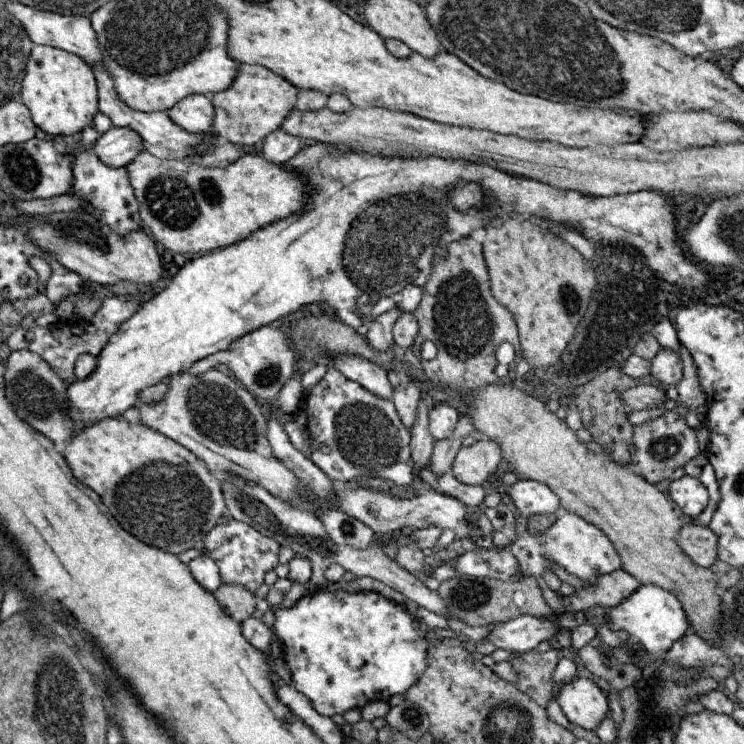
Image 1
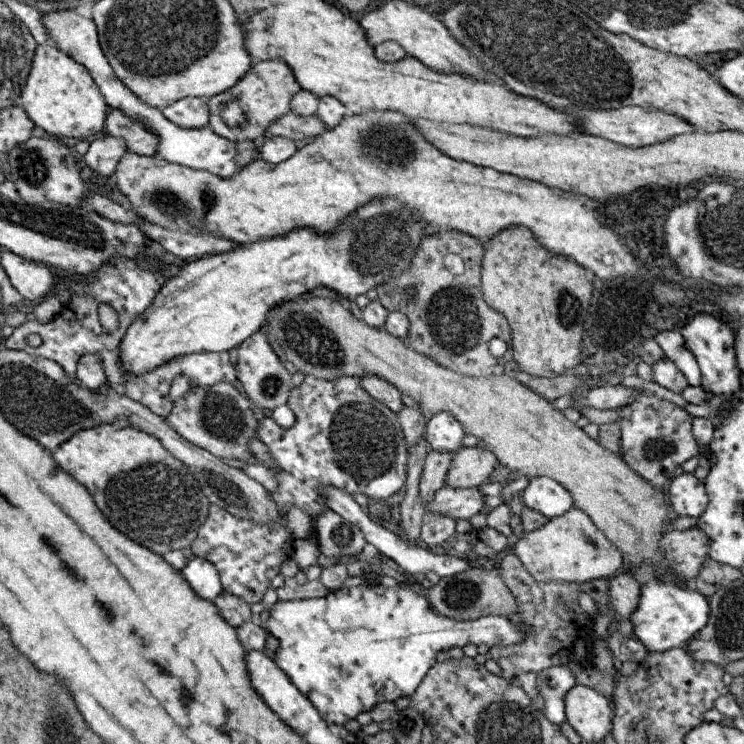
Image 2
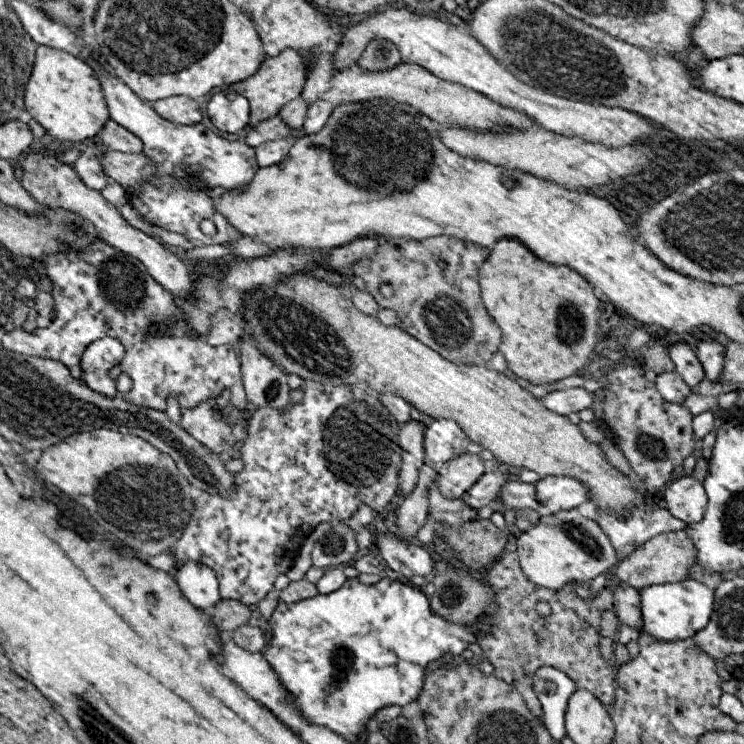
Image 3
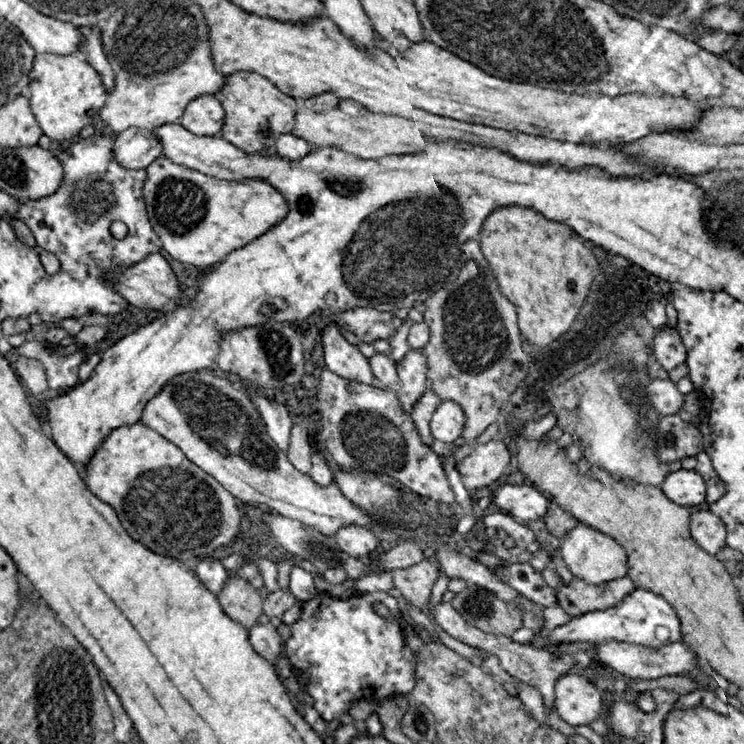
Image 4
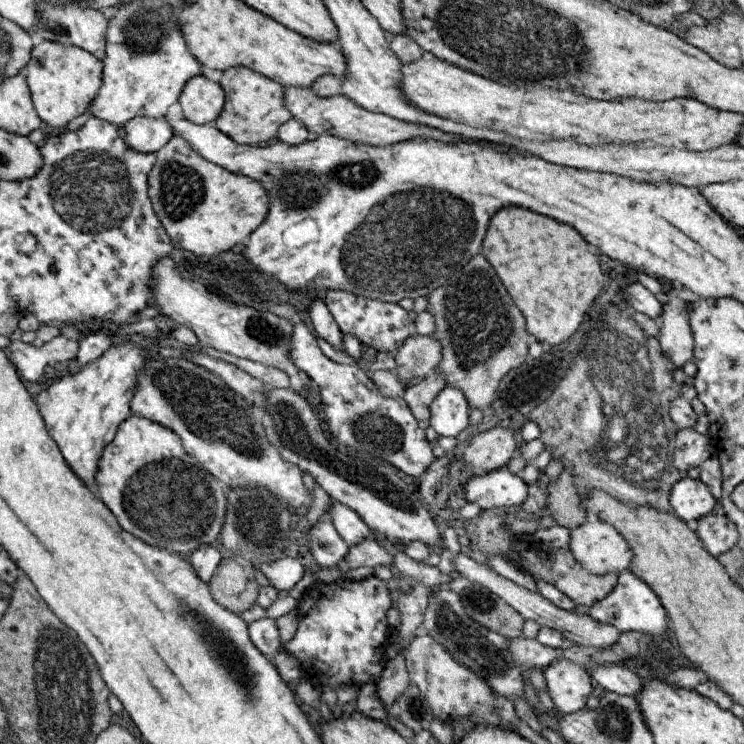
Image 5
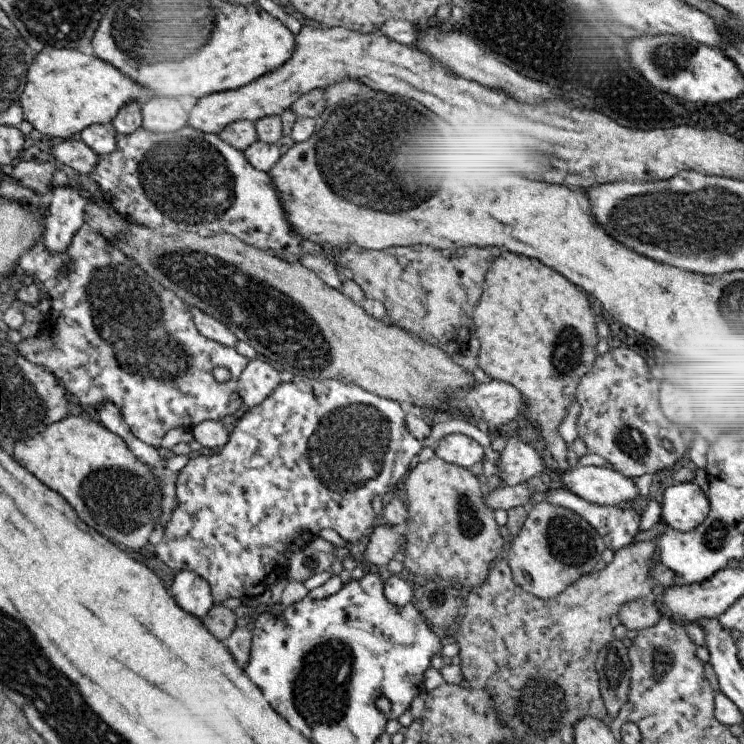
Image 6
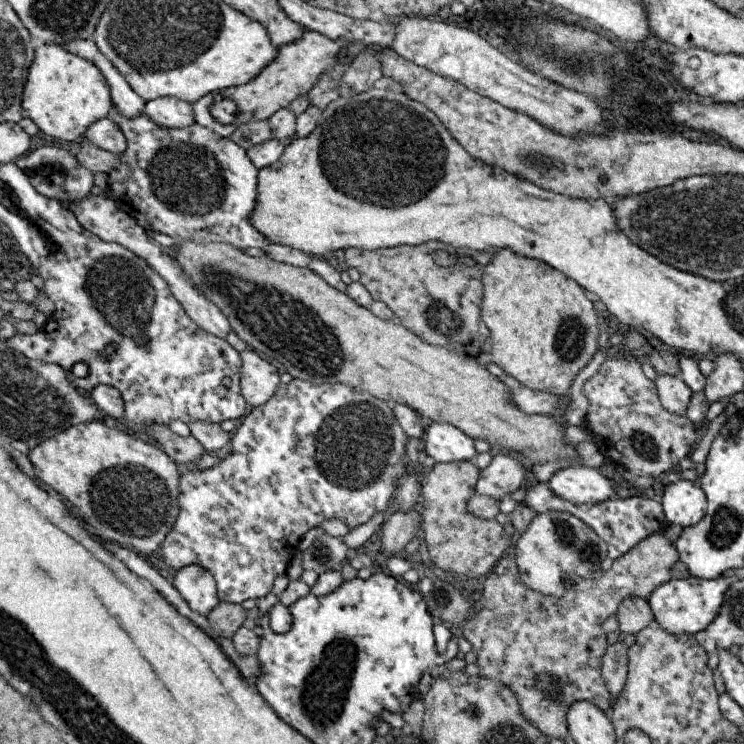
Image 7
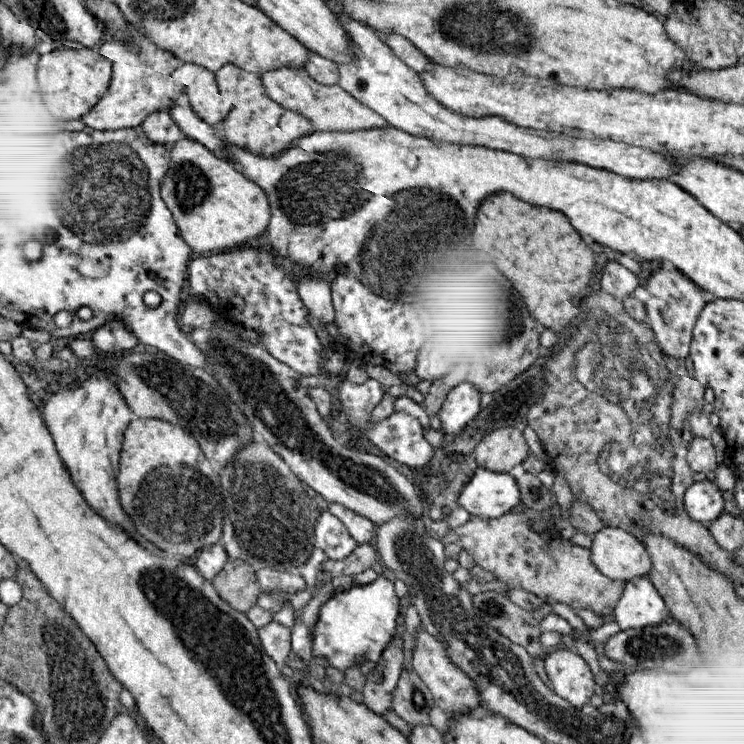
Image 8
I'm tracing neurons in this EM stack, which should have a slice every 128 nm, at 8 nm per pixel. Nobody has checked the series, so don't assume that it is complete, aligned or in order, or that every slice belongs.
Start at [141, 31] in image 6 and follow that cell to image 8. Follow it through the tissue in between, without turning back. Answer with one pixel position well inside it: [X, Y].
[142, 82]

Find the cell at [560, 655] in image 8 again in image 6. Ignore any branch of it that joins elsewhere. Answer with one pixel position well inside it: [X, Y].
[594, 738]

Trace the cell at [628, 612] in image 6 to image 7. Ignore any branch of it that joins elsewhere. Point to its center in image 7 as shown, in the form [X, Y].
[635, 614]

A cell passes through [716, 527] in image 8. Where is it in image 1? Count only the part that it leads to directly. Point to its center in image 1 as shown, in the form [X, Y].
[700, 543]

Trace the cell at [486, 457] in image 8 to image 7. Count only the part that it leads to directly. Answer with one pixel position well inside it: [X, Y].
[458, 542]

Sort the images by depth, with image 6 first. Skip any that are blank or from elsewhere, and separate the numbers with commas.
6, 7, 3, 2, 1, 4, 5, 8

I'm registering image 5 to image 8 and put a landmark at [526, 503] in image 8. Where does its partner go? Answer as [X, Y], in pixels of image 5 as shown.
[518, 499]

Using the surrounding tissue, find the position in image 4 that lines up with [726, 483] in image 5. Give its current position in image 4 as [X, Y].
[722, 475]

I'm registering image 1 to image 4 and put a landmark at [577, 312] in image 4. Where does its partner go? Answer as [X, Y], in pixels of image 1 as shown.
[581, 320]

